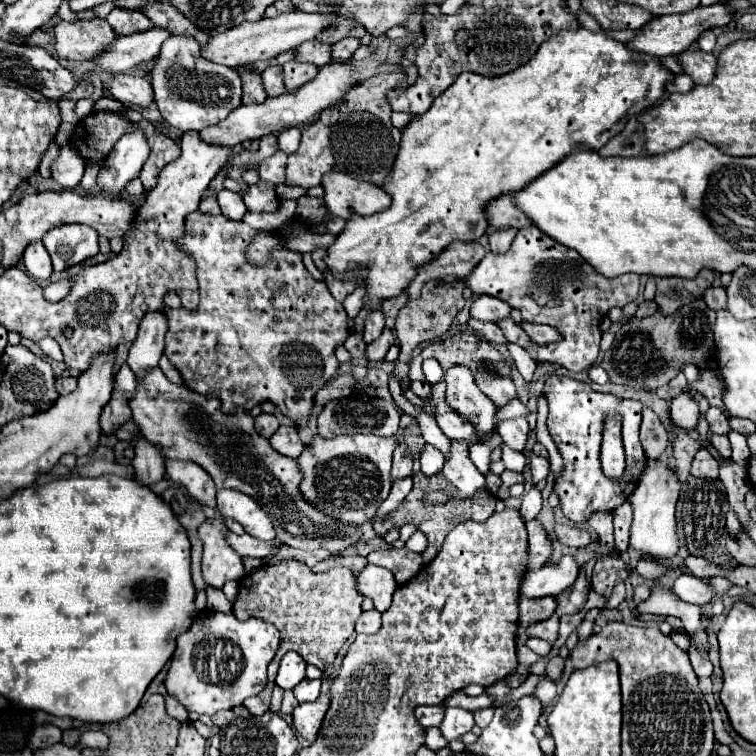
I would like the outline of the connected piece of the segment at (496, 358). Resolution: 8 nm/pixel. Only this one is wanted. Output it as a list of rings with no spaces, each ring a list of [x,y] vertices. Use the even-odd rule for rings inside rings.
[[[455,333],[445,339],[437,339],[421,349],[421,357],[433,357],[441,363],[441,367],[449,365],[467,365],[471,371],[477,371],[477,359],[489,359],[489,363],[497,363],[501,371],[509,375],[509,365],[499,355],[497,349],[493,349],[489,343],[481,341],[477,333]]]

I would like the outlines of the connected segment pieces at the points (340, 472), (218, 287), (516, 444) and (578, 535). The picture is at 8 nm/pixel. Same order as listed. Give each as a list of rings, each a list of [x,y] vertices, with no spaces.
[[[373,434],[339,435],[325,439],[315,435],[297,457],[303,481],[299,491],[307,503],[345,525],[363,525],[371,521],[377,507],[391,491],[391,457],[405,435],[377,437]]]
[[[193,211],[187,215],[187,221],[185,221],[185,235],[181,239],[181,247],[191,253],[197,261],[197,279],[199,279],[199,295],[201,295],[201,301],[199,301],[199,307],[189,311],[189,309],[167,309],[167,319],[169,319],[169,329],[167,329],[167,335],[165,335],[165,355],[169,357],[169,361],[177,367],[177,371],[181,373],[181,379],[185,381],[187,387],[203,393],[203,395],[213,395],[217,399],[221,399],[225,411],[235,411],[237,407],[245,407],[245,409],[253,409],[255,405],[259,405],[261,401],[273,401],[281,413],[285,413],[287,417],[295,419],[295,423],[299,425],[301,421],[307,419],[307,415],[311,413],[311,407],[313,407],[313,397],[315,393],[325,385],[329,383],[335,375],[337,375],[337,369],[339,369],[339,361],[335,359],[335,347],[341,345],[349,331],[347,331],[347,323],[345,323],[345,309],[341,303],[337,303],[327,285],[323,281],[315,281],[309,271],[305,269],[303,265],[303,257],[291,249],[285,249],[285,251],[277,251],[277,259],[273,263],[269,263],[269,267],[251,267],[243,255],[245,251],[245,243],[249,241],[249,235],[253,235],[253,229],[247,227],[243,221],[241,223],[233,223],[229,219],[225,219],[223,215],[205,215],[201,211]]]
[[[525,417],[513,419],[513,421],[503,421],[497,425],[497,433],[501,435],[503,443],[509,445],[515,451],[523,451],[525,449],[525,439],[529,433],[529,423]]]
[[[555,523],[555,539],[567,547],[587,547],[591,543],[591,535],[585,529]]]

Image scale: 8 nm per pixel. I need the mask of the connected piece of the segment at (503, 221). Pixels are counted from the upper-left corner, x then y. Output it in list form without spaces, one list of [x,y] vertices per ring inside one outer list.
[[[499,195],[487,201],[483,213],[487,217],[487,223],[495,229],[505,229],[505,227],[521,229],[521,227],[531,225],[531,221],[521,211],[517,211],[517,207],[513,207],[509,195]]]

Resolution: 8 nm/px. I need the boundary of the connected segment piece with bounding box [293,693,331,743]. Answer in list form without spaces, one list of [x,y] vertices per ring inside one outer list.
[[[325,693],[325,695],[319,695],[317,701],[313,703],[299,703],[293,711],[293,727],[295,731],[307,739],[309,743],[315,741],[317,737],[317,731],[321,727],[321,721],[329,709],[329,703],[331,703],[331,695]]]

